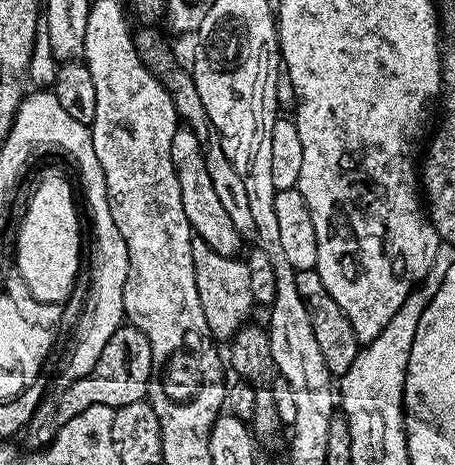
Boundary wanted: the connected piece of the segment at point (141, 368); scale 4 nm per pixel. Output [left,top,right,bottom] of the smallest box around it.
[58,323,153,422]

